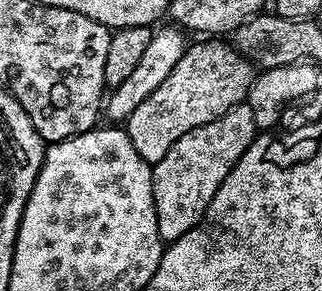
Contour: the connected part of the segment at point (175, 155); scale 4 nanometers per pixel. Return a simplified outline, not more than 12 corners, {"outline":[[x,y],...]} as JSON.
{"outline":[[251,108],[181,135],[151,165],[157,227],[203,218],[254,143]]}

